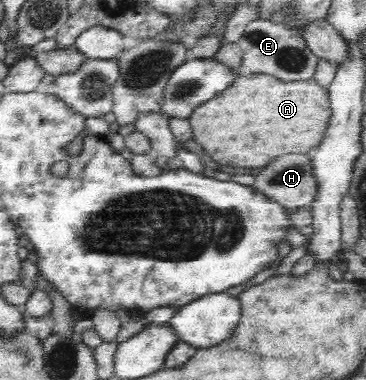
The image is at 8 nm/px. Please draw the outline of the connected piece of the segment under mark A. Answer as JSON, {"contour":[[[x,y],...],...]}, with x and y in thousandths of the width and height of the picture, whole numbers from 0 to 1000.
{"contour":[[[650,192],[634,226],[623,226],[612,242],[579,261],[536,284],[514,313],[527,342],[530,374],[546,379],[552,395],[607,437],[631,432],[661,442],[716,442],[770,405],[850,400],[888,358],[904,305],[896,229],[883,232],[858,205],[779,216],[735,195],[656,197]]]}

